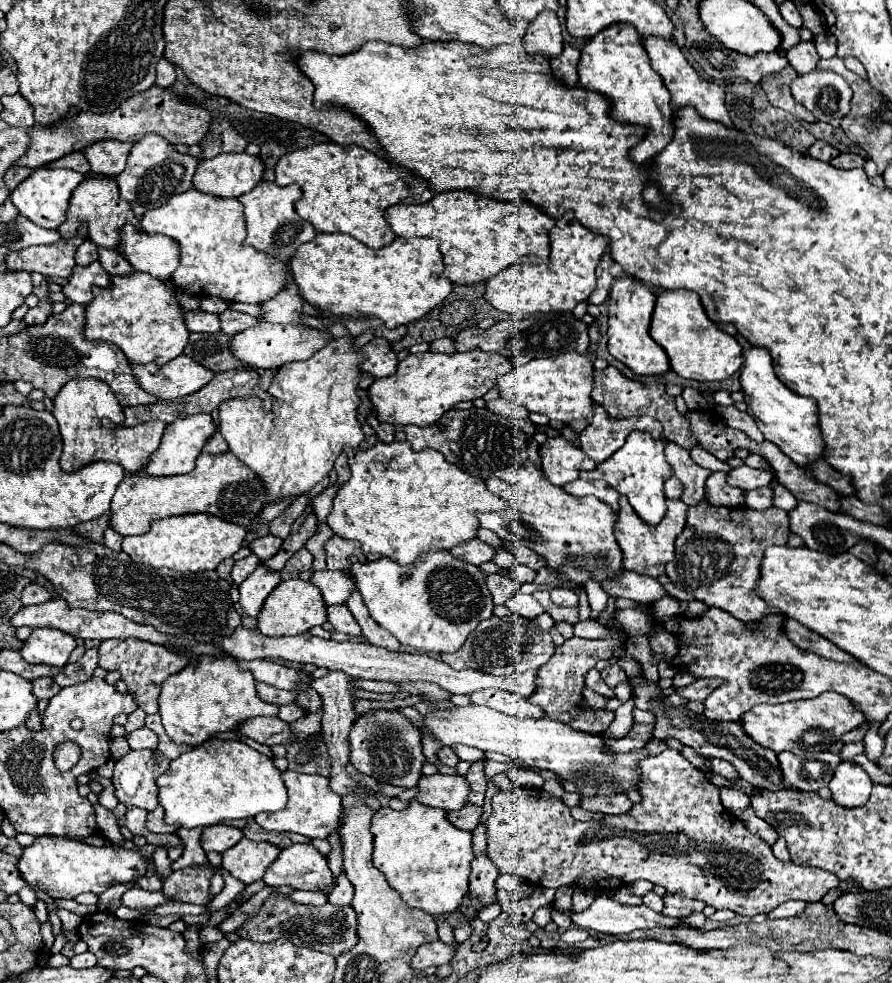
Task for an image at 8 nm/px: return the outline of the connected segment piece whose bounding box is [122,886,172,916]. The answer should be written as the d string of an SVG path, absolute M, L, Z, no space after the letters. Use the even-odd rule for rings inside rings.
M134 886L122 896L122 904L132 908L132 910L138 910L140 916L152 912L156 906L166 904L166 902L172 902L172 900L168 900L162 890L158 890L158 892L146 892L146 890L134 888Z

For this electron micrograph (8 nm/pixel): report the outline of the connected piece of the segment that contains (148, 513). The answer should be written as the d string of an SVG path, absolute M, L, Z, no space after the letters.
M226 452L224 456L200 454L196 466L188 474L180 476L148 476L148 474L126 474L118 484L112 506L110 506L110 528L120 536L146 534L150 524L160 518L198 514L206 512L226 522L240 526L250 524L264 508L264 486L240 460Z

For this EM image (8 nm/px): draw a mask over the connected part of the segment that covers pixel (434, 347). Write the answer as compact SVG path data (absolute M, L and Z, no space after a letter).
M447 337L440 338L432 342L430 344L430 350L434 352L440 352L446 354L452 354L456 351L454 347L453 339Z

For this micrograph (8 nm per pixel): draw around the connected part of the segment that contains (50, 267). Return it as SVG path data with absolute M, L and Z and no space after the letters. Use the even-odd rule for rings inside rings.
M82 226L82 234L72 240L60 240L52 246L30 246L6 256L6 266L10 272L26 270L26 272L40 272L44 276L58 276L68 278L76 266L74 252L78 244L88 238L86 226Z

